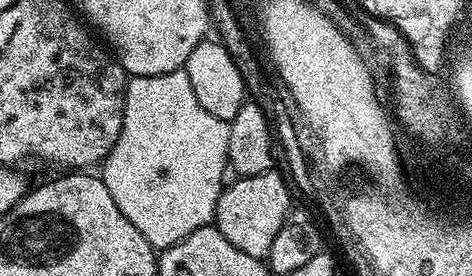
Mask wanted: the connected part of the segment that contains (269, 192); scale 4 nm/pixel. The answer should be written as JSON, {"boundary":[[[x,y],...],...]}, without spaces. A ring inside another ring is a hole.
{"boundary":[[[277,171],[250,177],[237,177],[233,182],[231,181],[222,188],[217,200],[216,227],[223,235],[223,239],[227,239],[231,247],[239,247],[243,255],[268,258],[271,242],[274,241],[279,227],[283,227],[291,212],[290,182],[285,177],[281,178]]]}

